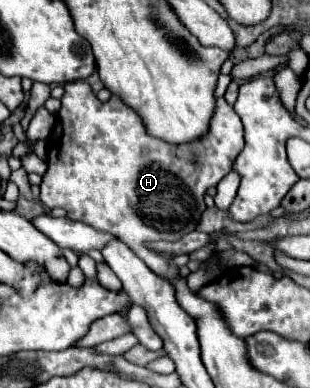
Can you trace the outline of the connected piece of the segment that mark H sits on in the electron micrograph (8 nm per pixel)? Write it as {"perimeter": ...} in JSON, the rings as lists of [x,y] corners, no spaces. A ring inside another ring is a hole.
{"perimeter":[[[73,81],[65,85],[65,95],[61,99],[61,111],[57,113],[57,123],[47,139],[47,171],[41,183],[41,203],[49,209],[61,207],[73,221],[87,223],[95,229],[109,231],[129,245],[157,275],[177,279],[177,269],[169,265],[169,259],[159,257],[143,247],[145,241],[179,241],[183,235],[195,229],[201,213],[205,211],[203,195],[209,187],[215,187],[231,169],[245,147],[243,123],[235,115],[233,107],[221,97],[211,119],[209,133],[189,145],[171,145],[161,139],[149,137],[135,111],[121,103],[121,99],[111,97],[109,101],[99,101],[97,95],[85,81]]]}

